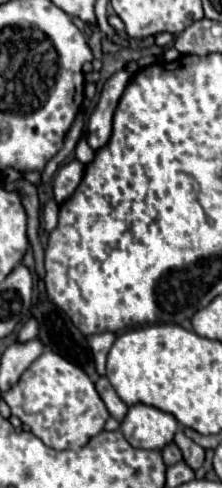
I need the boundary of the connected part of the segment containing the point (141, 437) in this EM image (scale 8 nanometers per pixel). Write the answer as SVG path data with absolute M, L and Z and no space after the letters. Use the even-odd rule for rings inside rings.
M133 404L119 430L133 448L163 448L173 440L177 428L179 424L171 414L147 404Z

